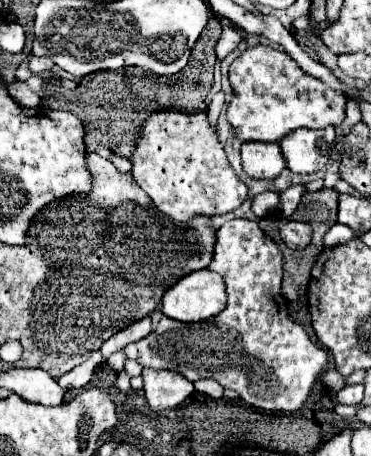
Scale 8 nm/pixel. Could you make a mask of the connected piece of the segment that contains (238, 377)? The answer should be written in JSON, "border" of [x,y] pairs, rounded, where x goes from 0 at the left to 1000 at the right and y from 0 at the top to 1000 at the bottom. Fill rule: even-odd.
{"border":[[[668,478],[615,482],[588,504],[588,531],[577,544],[577,566],[566,592],[588,596],[609,618],[615,667],[609,675],[550,706],[496,711],[437,693],[420,728],[394,741],[356,750],[334,763],[340,785],[377,794],[388,807],[415,811],[469,811],[501,825],[512,838],[544,829],[577,829],[604,851],[636,855],[658,882],[674,890],[733,899],[733,904],[798,904],[830,877],[836,855],[884,794],[884,772],[857,763],[825,724],[782,697],[776,658],[760,645],[760,553],[749,539],[701,504],[701,496]]]}

